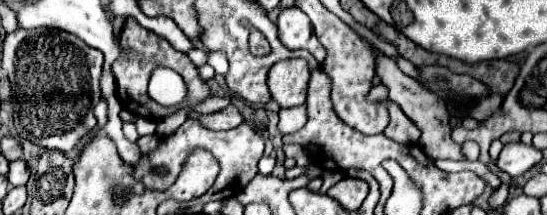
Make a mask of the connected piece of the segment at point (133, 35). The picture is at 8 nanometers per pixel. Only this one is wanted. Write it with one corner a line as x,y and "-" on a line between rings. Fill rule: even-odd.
127,20
127,26
125,30
121,32
121,44
127,48
127,56
121,56
121,60
115,60
113,62
113,74
115,74
115,81
117,86
117,96
119,96
119,102
123,106
123,110
131,112
135,118
149,118
149,120
161,120
173,112
177,112
179,108
183,106
193,106
193,104
199,104
203,98
207,98
211,94
209,86
205,82
199,80
197,76
197,68
195,64
187,58
187,54
175,50
171,44
157,36
155,32
139,26
135,20
-
159,66
165,66
165,68
171,68
175,72
181,75
185,84
187,84
187,100
185,104
179,104
179,106
171,106
171,108
163,108
161,104
155,104
155,100
149,98
147,94
147,82
151,78
151,72

